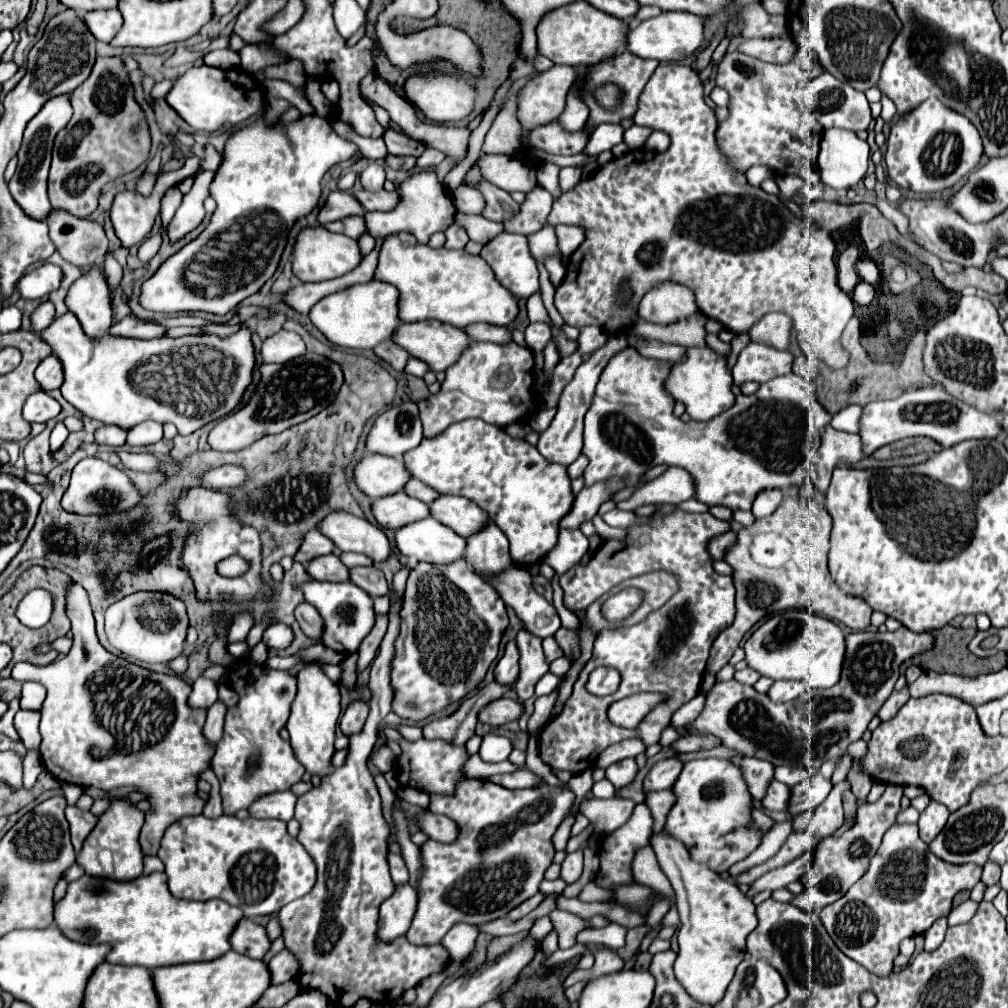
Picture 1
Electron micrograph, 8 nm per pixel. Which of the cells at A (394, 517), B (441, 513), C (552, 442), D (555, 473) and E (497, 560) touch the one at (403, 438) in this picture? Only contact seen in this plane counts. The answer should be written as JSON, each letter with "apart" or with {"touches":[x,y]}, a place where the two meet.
{"A":"apart","B":"apart","C":"apart","D":{"touches":[414,447]},"E":"apart"}

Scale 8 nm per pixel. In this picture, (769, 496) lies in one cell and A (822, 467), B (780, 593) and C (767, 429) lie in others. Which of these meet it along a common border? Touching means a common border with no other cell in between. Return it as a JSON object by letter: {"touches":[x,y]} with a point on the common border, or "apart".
{"A":"apart","B":{"touches":[771,513]},"C":{"touches":[765,489]}}

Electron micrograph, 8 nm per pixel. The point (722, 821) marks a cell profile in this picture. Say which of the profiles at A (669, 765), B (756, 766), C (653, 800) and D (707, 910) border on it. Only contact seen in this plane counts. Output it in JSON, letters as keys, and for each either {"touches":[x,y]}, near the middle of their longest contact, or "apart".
{"A":{"touches":[677,777]},"B":{"touches":[743,776]},"C":{"touches":[670,808]},"D":{"touches":[675,839]}}

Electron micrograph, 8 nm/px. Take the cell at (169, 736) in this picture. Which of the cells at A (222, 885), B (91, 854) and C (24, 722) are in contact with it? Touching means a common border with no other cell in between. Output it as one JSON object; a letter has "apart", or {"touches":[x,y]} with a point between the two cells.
{"A":{"touches":[170,825]},"B":{"touches":[139,836]},"C":{"touches":[38,729]}}

